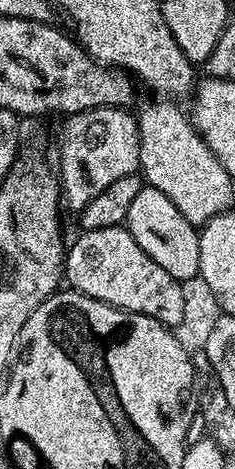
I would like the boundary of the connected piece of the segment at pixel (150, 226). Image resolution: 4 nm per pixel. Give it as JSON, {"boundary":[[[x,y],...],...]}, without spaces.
{"boundary":[[[141,187],[130,205],[126,227],[134,242],[138,242],[138,246],[142,246],[142,250],[146,250],[146,254],[150,254],[150,258],[154,258],[154,262],[158,262],[158,266],[170,274],[170,278],[189,282],[188,280],[195,281],[199,277],[200,234],[197,225],[186,222],[178,206],[174,206],[174,202],[170,202],[162,190]]]}

